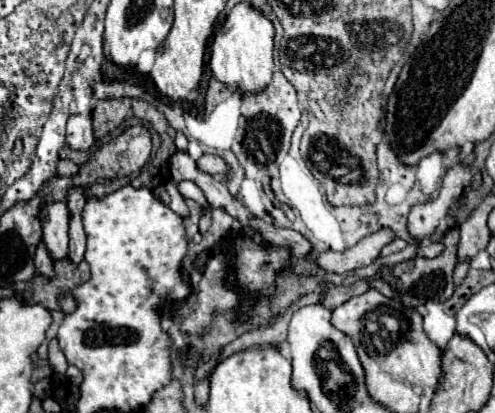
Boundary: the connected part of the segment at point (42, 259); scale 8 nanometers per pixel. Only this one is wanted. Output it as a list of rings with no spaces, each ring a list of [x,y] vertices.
[[[40,240],[38,248],[36,248],[34,262],[38,264],[40,274],[44,274],[44,276],[48,276],[48,278],[52,278],[52,276],[54,276],[54,272],[52,272],[52,258],[50,258],[50,252],[48,252],[48,248],[46,248],[46,242],[44,242],[44,240]]]

